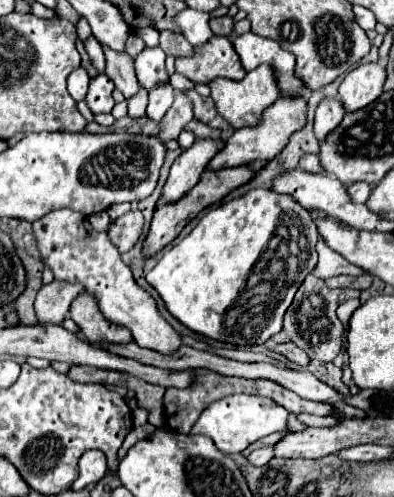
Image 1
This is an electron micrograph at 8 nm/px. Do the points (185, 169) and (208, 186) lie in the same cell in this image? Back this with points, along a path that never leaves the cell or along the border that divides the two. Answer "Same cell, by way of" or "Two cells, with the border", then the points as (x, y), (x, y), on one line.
Two cells, with the border (160, 202), (172, 203), (180, 200), (184, 194), (187, 194), (198, 184), (201, 175), (207, 169)

